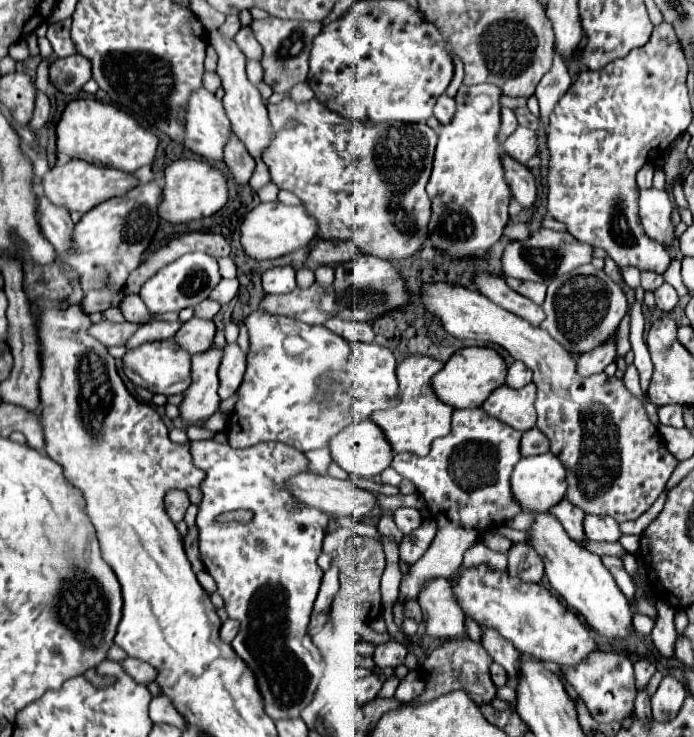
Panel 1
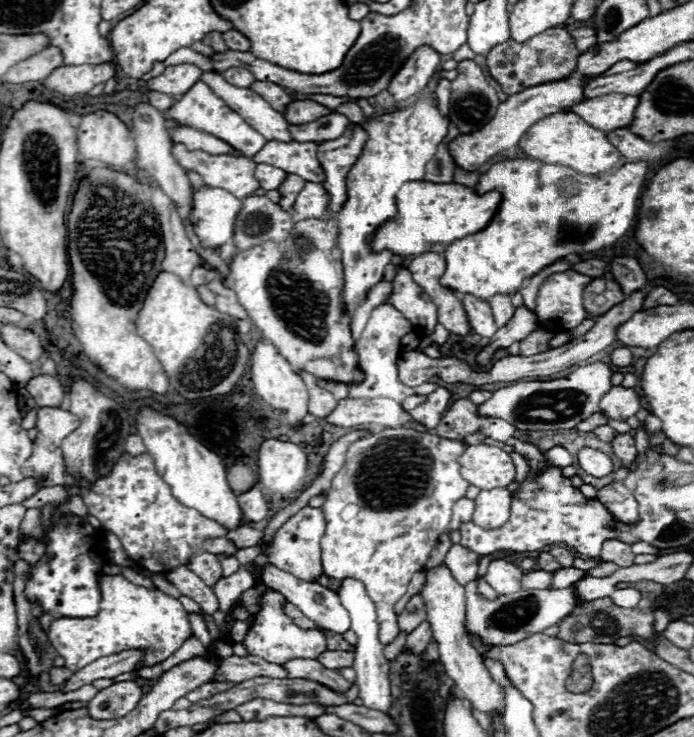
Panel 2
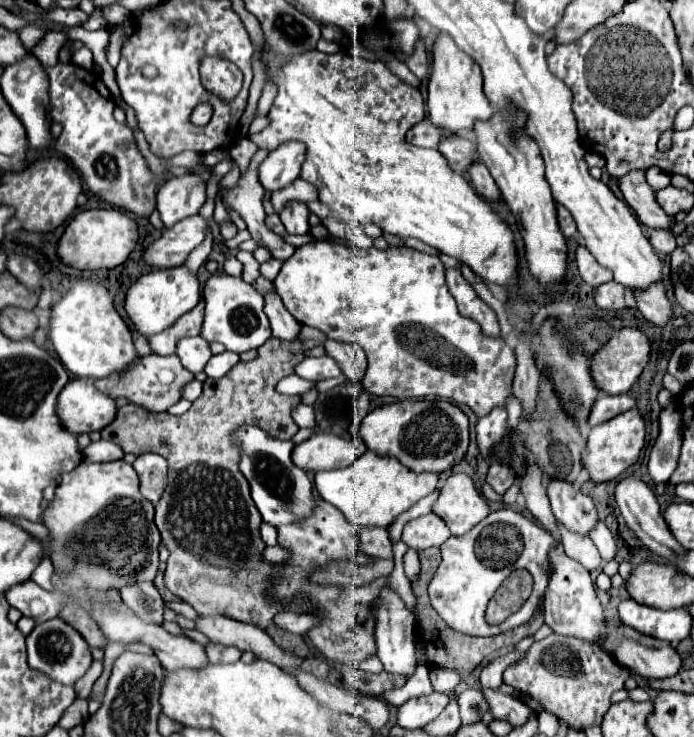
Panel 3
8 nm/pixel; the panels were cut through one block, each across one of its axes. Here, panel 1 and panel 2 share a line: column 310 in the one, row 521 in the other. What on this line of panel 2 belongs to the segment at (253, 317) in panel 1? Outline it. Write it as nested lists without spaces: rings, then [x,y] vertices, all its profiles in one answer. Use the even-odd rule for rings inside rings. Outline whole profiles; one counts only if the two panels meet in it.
[[[384,428],[382,432],[356,440],[348,448],[346,464],[334,476],[332,488],[326,494],[322,506],[326,532],[320,542],[324,574],[336,580],[356,578],[364,582],[378,612],[380,642],[384,646],[398,636],[394,604],[406,592],[412,574],[426,568],[426,560],[436,546],[438,536],[450,524],[452,506],[466,496],[470,484],[460,476],[460,466],[456,462],[466,446],[468,444],[462,440],[448,440],[410,428]]]

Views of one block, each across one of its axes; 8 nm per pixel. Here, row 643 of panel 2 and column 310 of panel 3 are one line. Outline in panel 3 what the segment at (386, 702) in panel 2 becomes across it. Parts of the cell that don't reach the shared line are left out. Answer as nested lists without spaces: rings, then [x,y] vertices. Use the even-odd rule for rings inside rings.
[[[318,356],[318,358],[304,358],[300,364],[296,364],[294,370],[300,378],[320,382],[326,378],[336,378],[342,374],[340,366],[330,358],[330,356]]]

